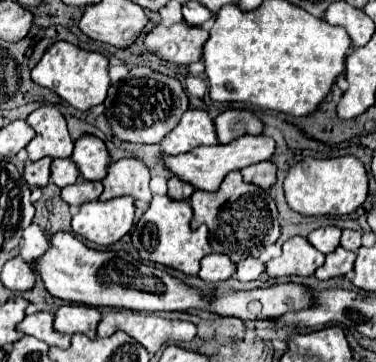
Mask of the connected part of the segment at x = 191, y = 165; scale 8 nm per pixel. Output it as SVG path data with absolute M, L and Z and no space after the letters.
M243 135L227 145L211 145L211 147L197 147L197 149L191 149L183 155L165 155L161 153L159 159L163 163L165 169L169 169L173 175L177 175L181 181L193 185L195 189L201 189L201 191L215 191L219 189L223 177L229 173L229 171L235 171L235 169L243 169L247 165L253 165L253 163L259 163L259 161L267 161L275 151L275 141L267 135Z

